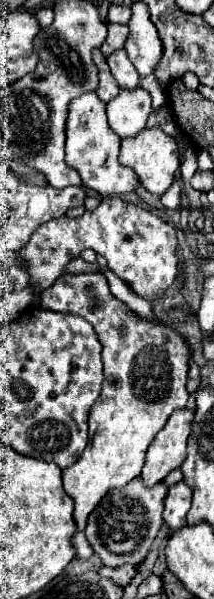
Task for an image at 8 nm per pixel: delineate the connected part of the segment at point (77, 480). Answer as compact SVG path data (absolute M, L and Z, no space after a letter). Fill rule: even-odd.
M65 273L53 287L41 293L39 305L55 313L85 317L103 345L101 359L105 365L105 383L89 413L89 445L81 459L63 471L65 491L75 501L73 517L77 529L83 531L89 513L109 489L123 487L139 477L147 447L163 429L169 415L185 407L189 399L185 383L191 349L183 337L165 323L153 325L129 311L113 297L106 277L100 273Z

